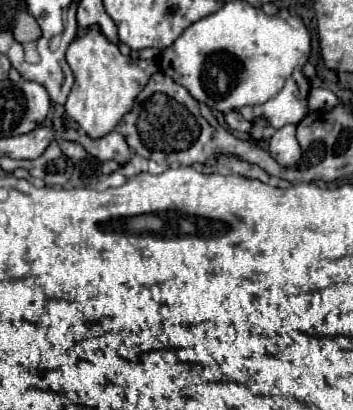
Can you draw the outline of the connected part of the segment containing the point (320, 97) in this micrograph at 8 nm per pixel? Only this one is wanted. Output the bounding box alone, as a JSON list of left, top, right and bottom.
[309,88,337,110]

